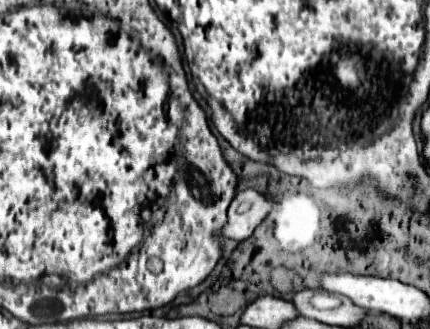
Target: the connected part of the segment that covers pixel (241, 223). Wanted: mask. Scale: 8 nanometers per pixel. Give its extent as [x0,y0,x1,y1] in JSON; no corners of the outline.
[220,190,276,242]

